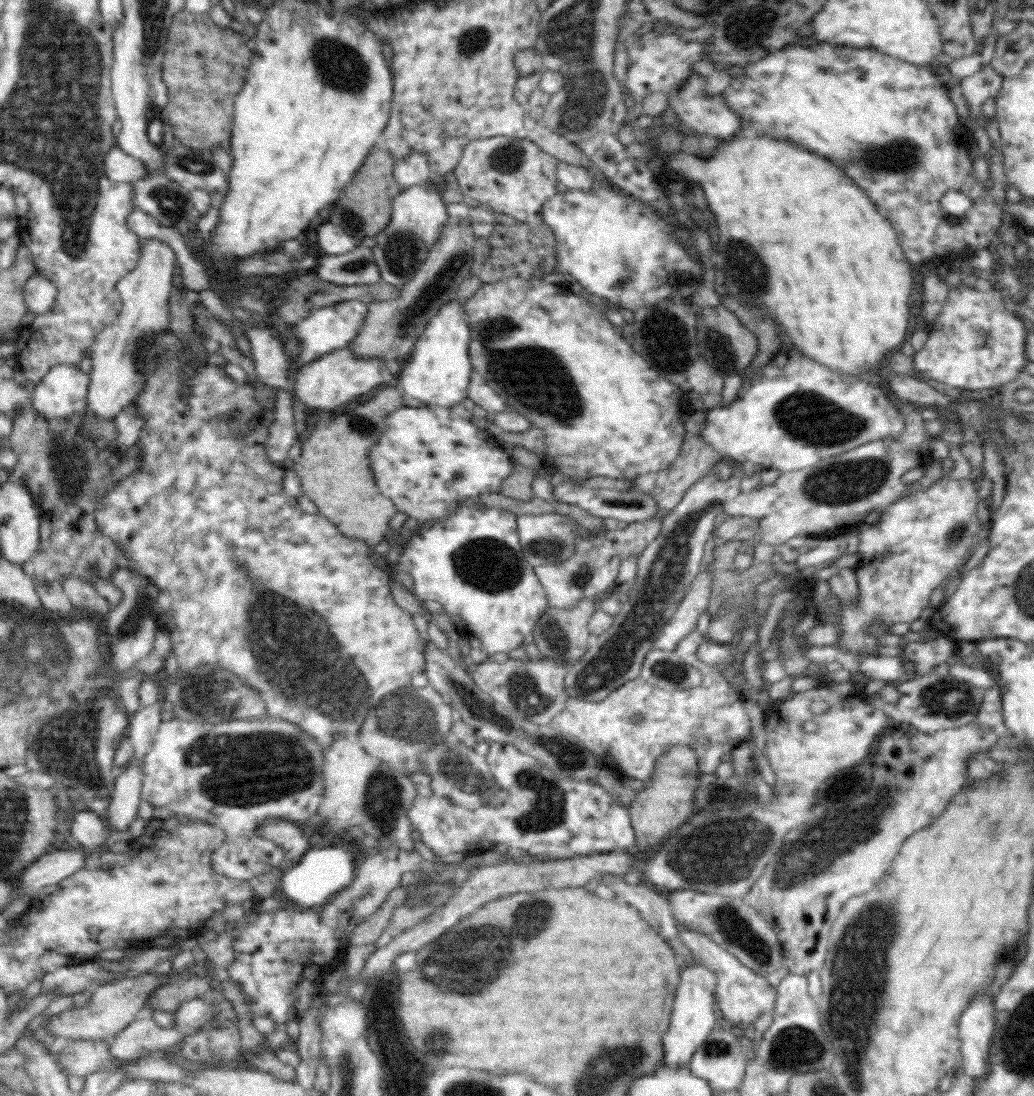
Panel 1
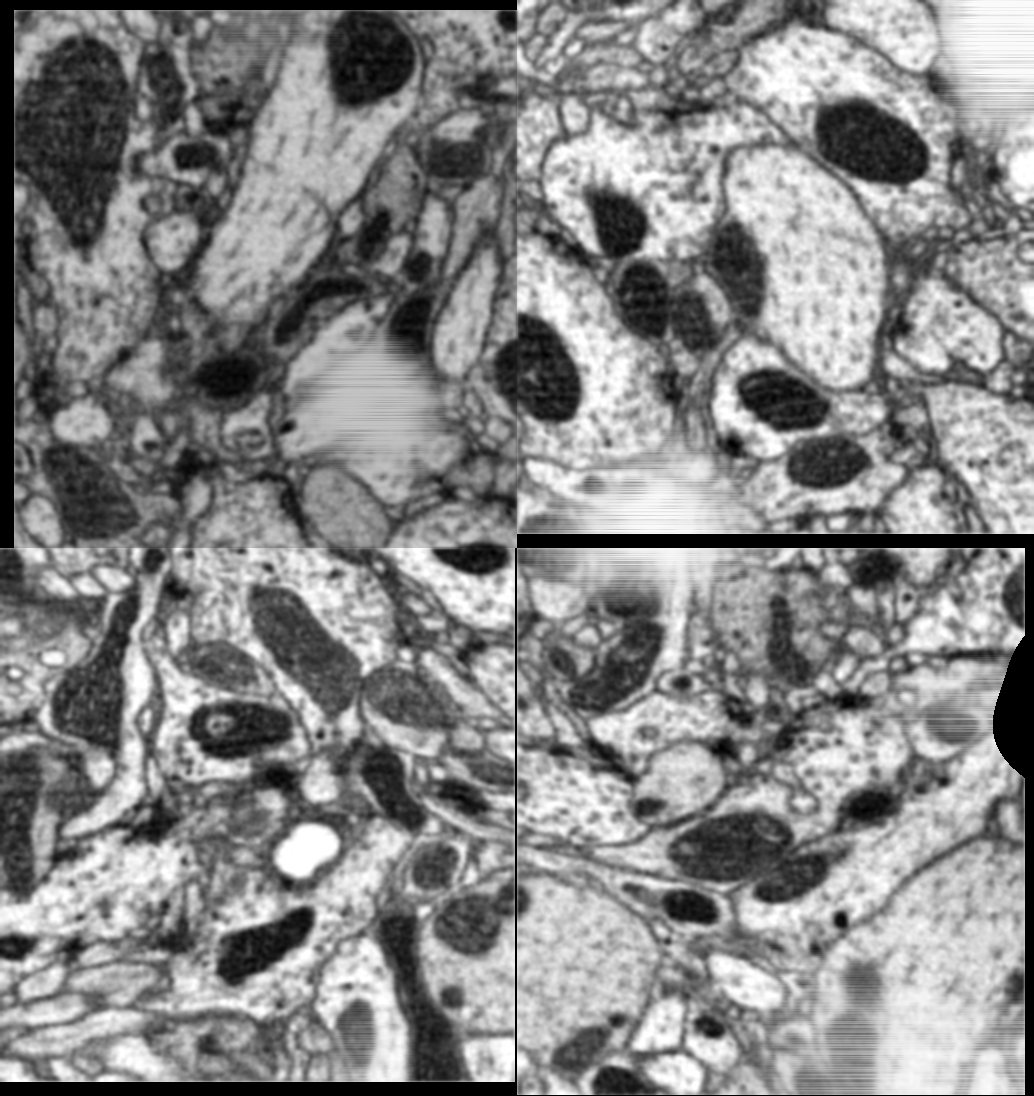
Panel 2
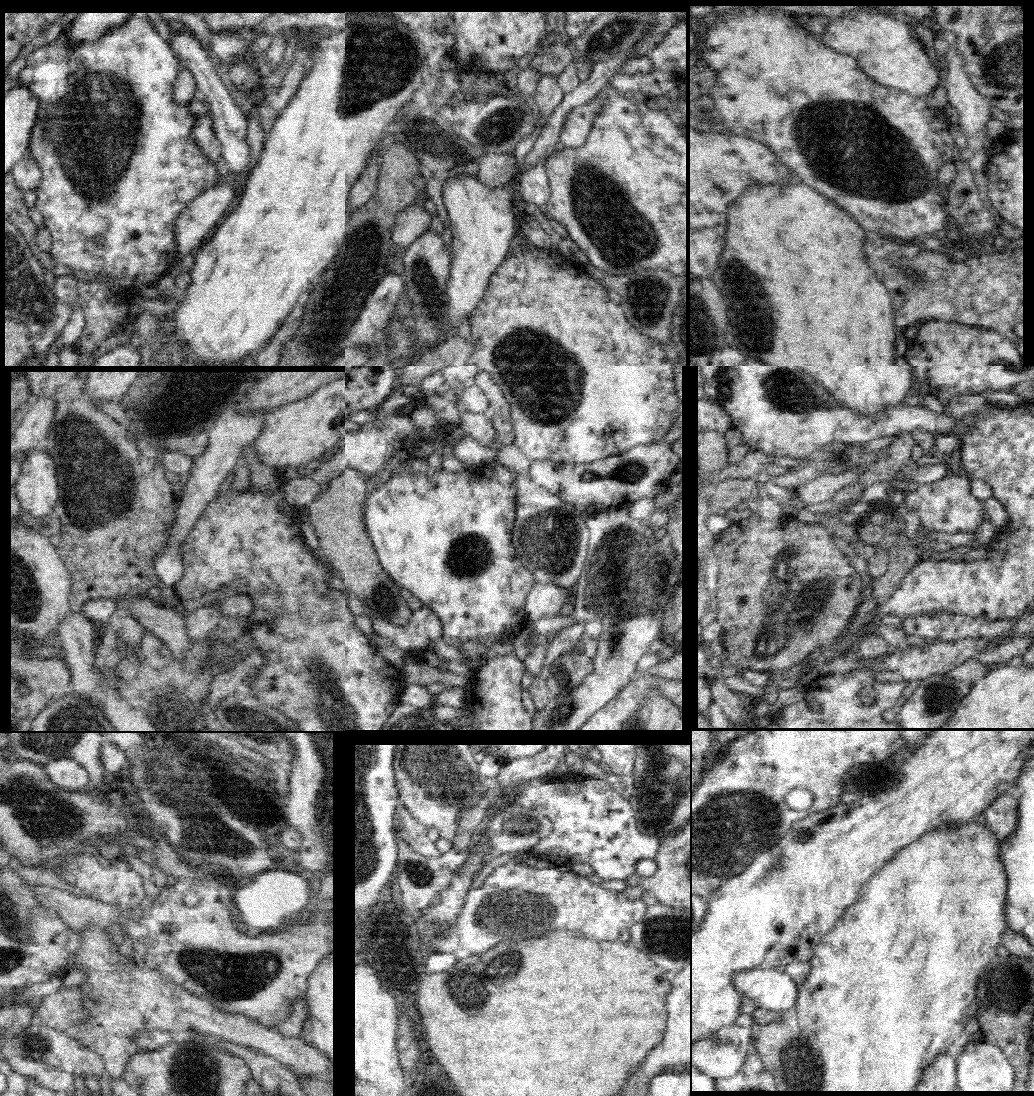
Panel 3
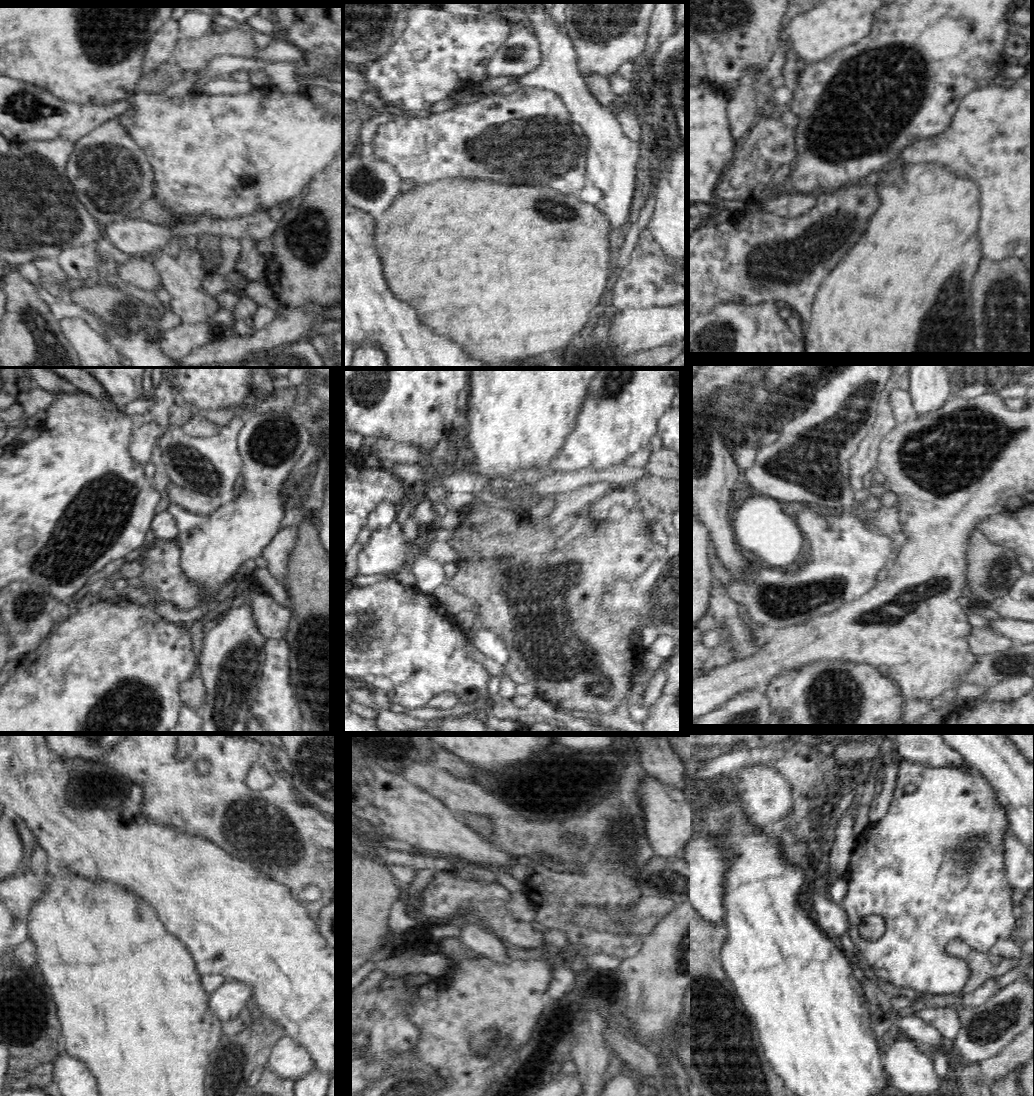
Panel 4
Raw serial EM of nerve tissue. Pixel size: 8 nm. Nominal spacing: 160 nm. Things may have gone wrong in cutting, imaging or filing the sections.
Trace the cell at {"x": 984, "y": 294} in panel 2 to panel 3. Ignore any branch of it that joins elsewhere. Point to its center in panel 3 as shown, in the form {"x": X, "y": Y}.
{"x": 997, "y": 290}

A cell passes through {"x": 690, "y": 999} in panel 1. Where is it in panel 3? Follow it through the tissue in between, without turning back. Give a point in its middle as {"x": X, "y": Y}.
{"x": 670, "y": 1095}

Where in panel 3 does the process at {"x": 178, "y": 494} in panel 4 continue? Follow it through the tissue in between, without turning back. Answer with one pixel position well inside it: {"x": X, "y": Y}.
{"x": 495, "y": 169}

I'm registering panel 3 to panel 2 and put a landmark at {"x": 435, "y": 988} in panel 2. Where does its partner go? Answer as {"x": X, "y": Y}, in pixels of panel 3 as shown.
{"x": 435, "y": 1047}

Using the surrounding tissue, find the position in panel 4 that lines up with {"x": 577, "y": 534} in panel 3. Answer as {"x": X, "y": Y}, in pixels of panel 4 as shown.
{"x": 81, "y": 167}

